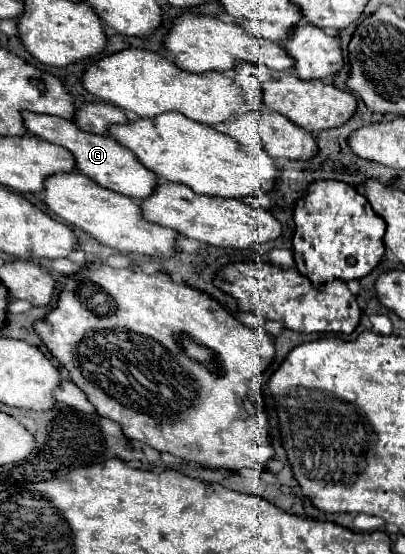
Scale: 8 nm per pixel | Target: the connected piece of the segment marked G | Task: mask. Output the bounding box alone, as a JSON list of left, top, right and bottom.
[22,111,158,199]

